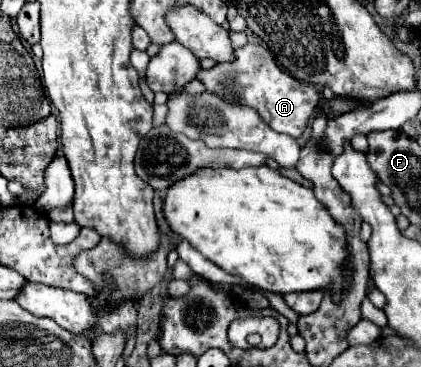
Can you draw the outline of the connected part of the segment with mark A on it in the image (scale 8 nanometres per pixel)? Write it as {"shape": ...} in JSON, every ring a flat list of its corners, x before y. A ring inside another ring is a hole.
{"shape":[[248,43,246,47,236,49,232,61,216,63,212,69,200,69,196,79,206,85,208,93,216,93,228,103,254,109,260,119,264,119,274,131,286,133,294,139,302,137,308,119,312,117,318,105,318,91,312,85,300,83,288,73,280,71,270,49,262,45]]}

